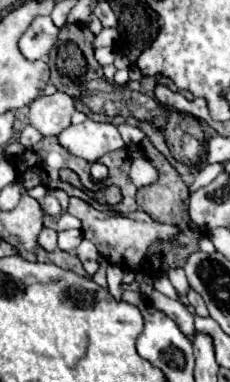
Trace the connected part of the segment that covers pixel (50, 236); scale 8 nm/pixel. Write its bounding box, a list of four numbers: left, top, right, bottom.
[38,228,58,252]

